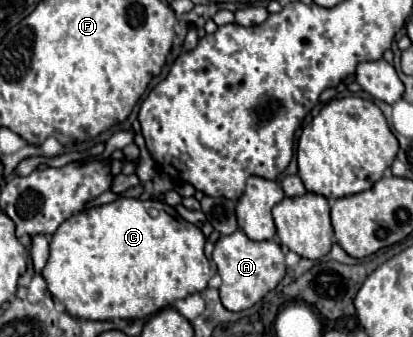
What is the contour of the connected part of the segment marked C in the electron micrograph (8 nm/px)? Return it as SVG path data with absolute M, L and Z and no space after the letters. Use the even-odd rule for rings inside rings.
M119 198L115 202L83 210L67 218L51 240L51 252L41 276L49 292L65 306L65 310L83 320L135 320L157 314L175 300L187 298L207 288L213 270L203 254L205 236L201 228L187 222L175 208L155 200ZM149 208L159 208L159 216L151 218Z

